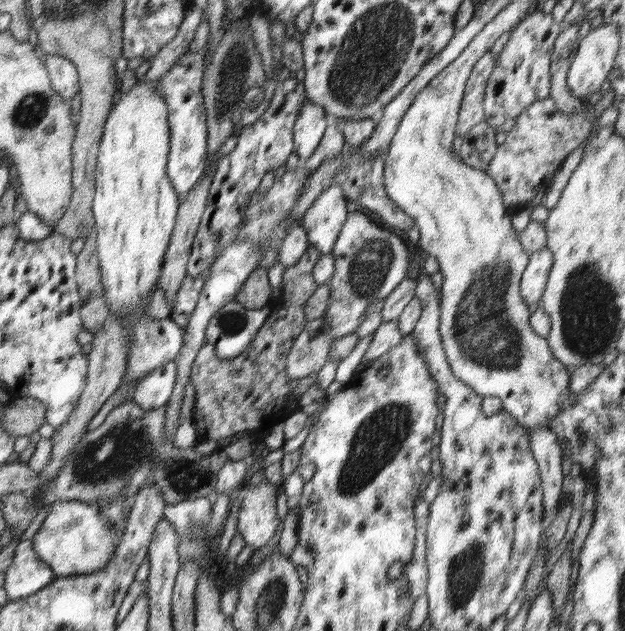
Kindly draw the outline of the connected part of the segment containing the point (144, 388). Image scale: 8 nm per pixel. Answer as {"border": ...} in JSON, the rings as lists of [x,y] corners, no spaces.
{"border":[[[176,360],[168,361],[139,381],[130,401],[145,410],[161,408],[171,399],[175,379],[177,379]]]}

